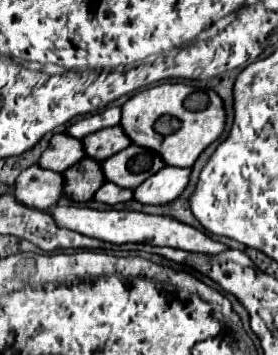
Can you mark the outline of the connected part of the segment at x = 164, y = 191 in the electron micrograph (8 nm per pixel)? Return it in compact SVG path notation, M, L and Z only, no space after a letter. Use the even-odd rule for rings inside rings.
M165 166L135 190L135 200L141 204L169 204L183 194L189 184L189 176L191 168Z

